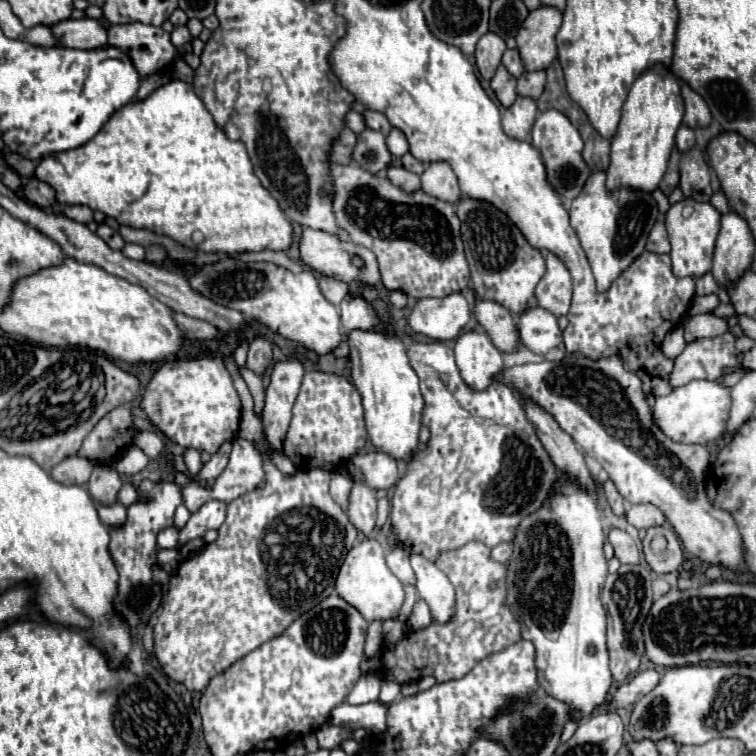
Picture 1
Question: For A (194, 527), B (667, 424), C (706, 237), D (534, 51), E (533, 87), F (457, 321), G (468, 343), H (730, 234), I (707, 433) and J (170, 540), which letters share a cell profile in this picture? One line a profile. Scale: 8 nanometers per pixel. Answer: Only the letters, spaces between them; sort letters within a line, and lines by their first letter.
A
B I
C
D
E
F
G
H
J

